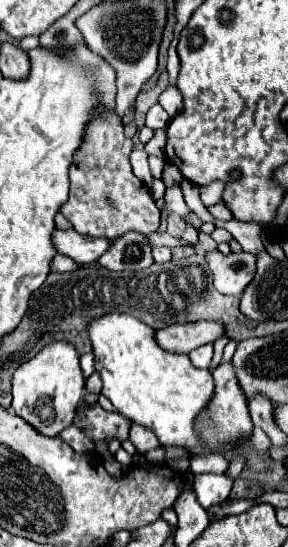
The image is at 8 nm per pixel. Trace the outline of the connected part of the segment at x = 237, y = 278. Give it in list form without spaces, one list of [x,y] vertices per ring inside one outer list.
[[[220,250],[208,252],[206,262],[208,262],[212,278],[214,278],[214,288],[220,294],[242,296],[242,290],[256,274],[254,260],[256,258],[248,252],[238,252],[238,254],[230,252],[228,256],[224,256]]]

